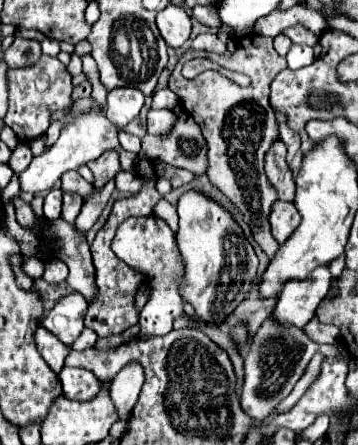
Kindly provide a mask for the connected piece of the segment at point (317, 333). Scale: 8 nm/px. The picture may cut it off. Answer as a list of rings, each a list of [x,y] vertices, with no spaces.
[[[311,318],[305,326],[305,334],[317,342],[317,344],[337,344],[339,342],[339,330],[335,326],[321,324],[317,318]]]

